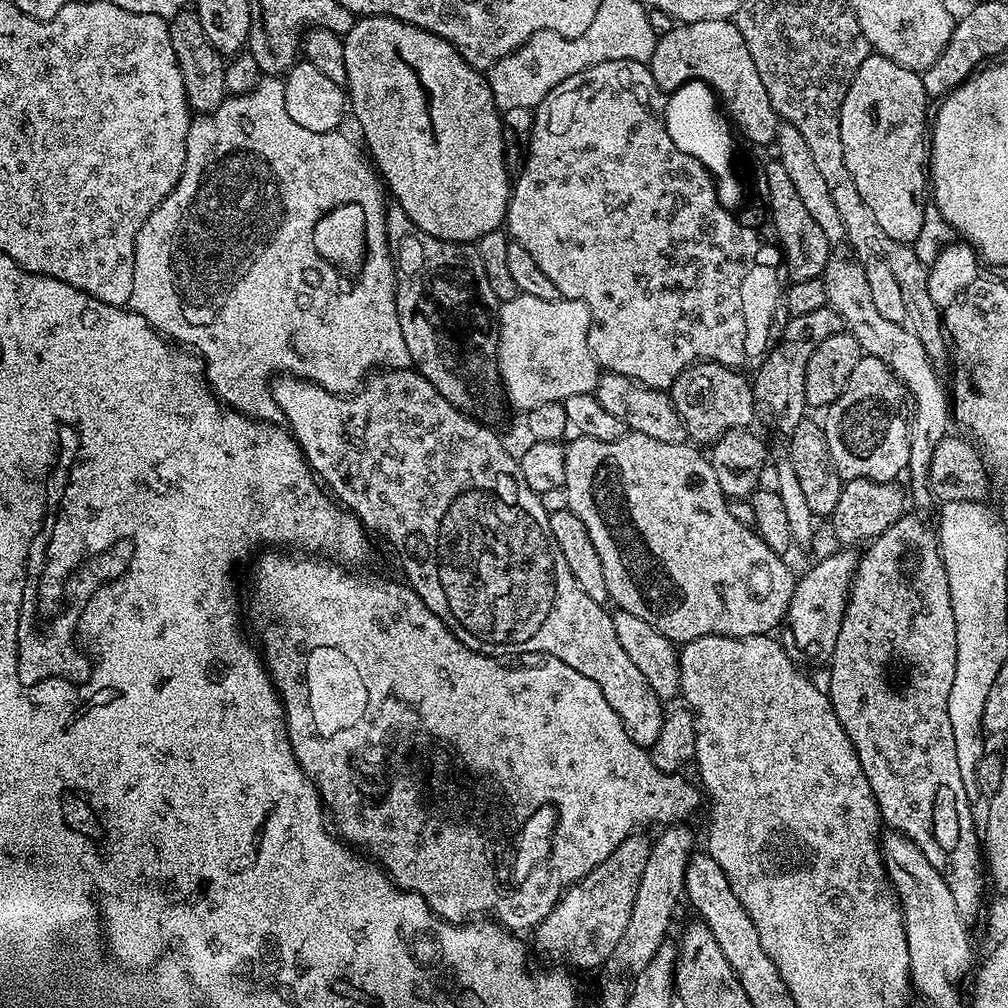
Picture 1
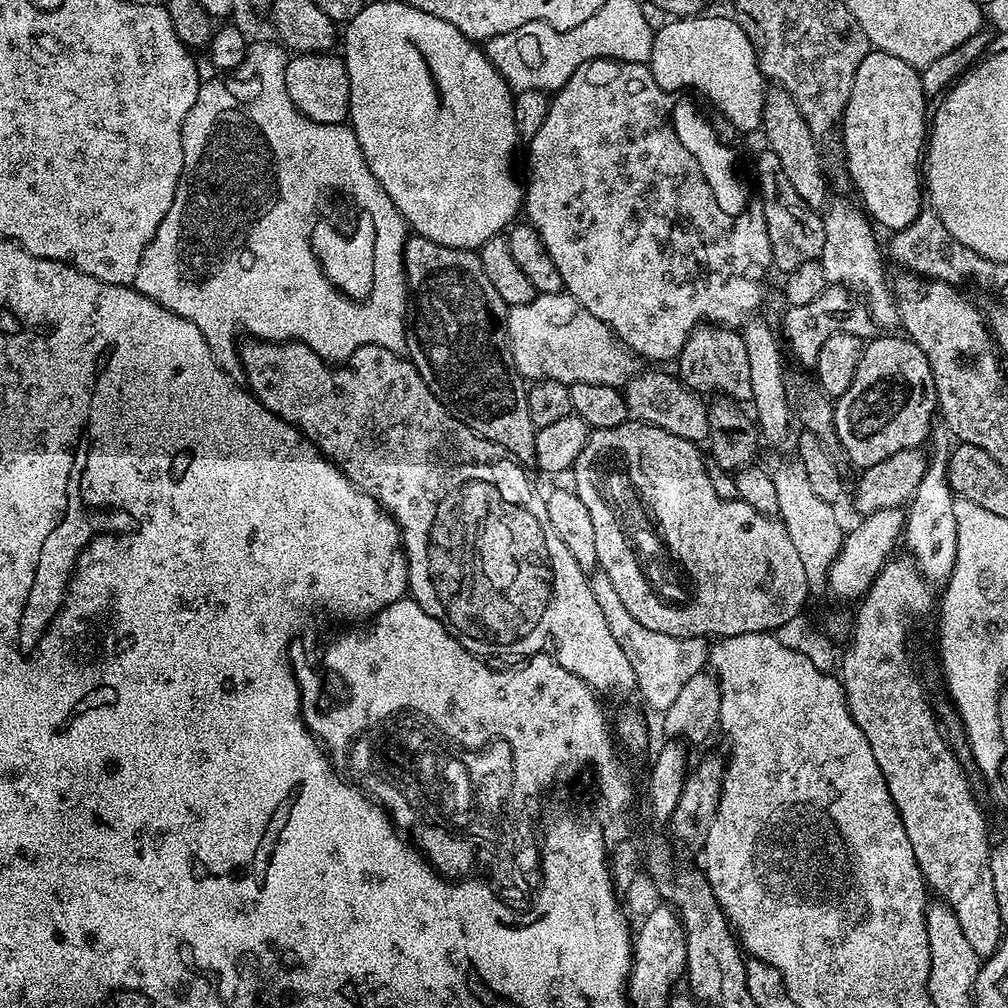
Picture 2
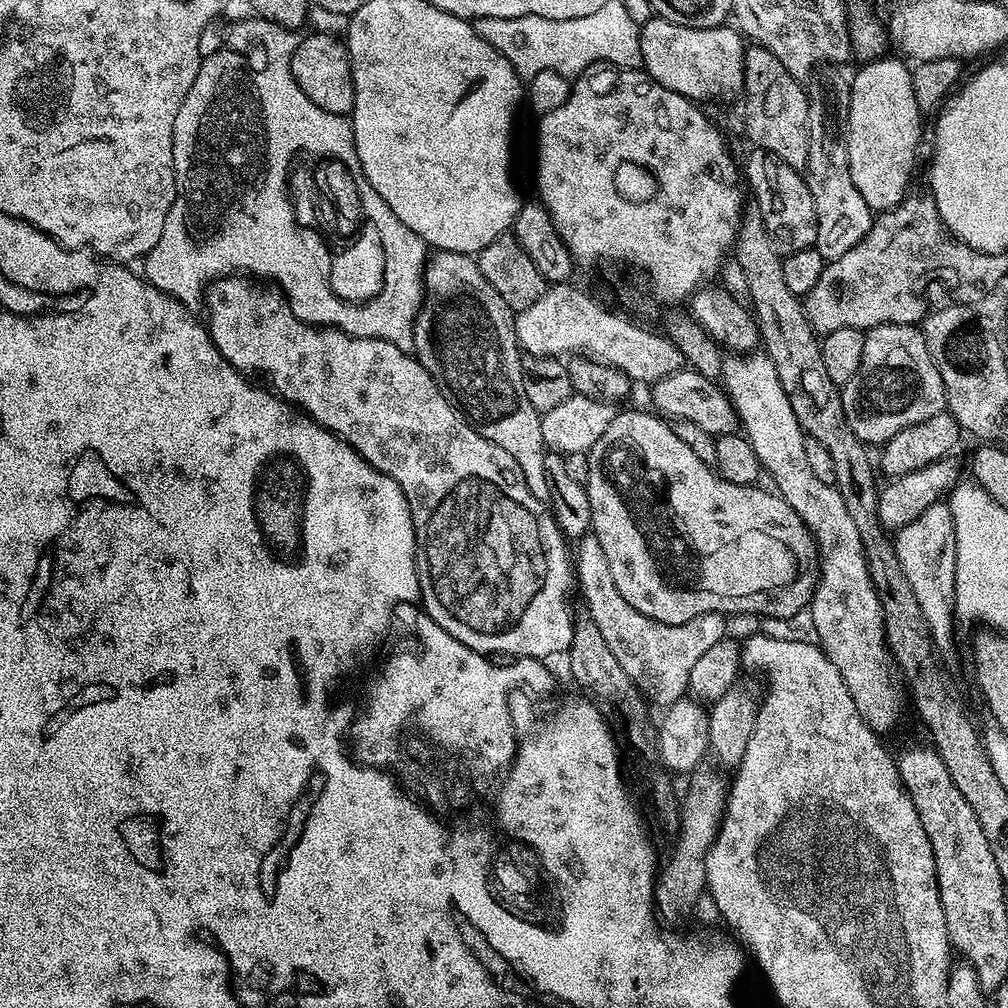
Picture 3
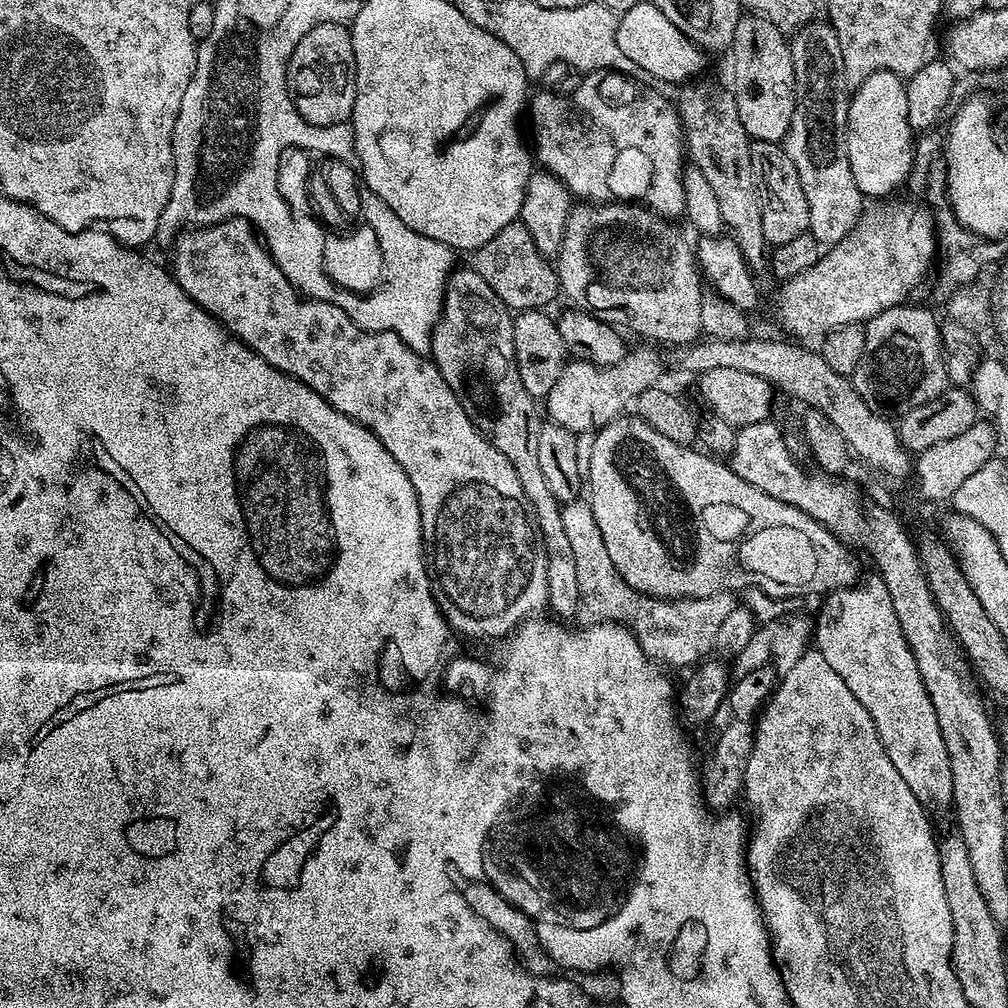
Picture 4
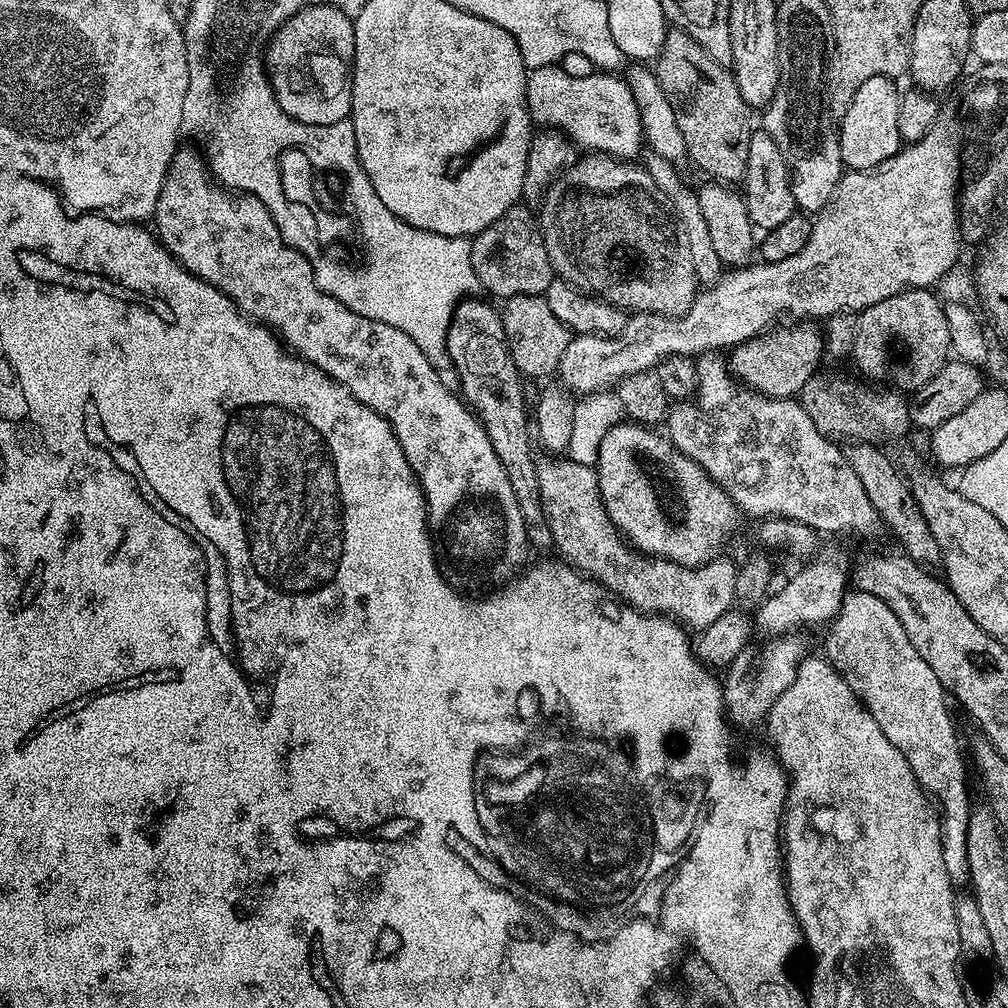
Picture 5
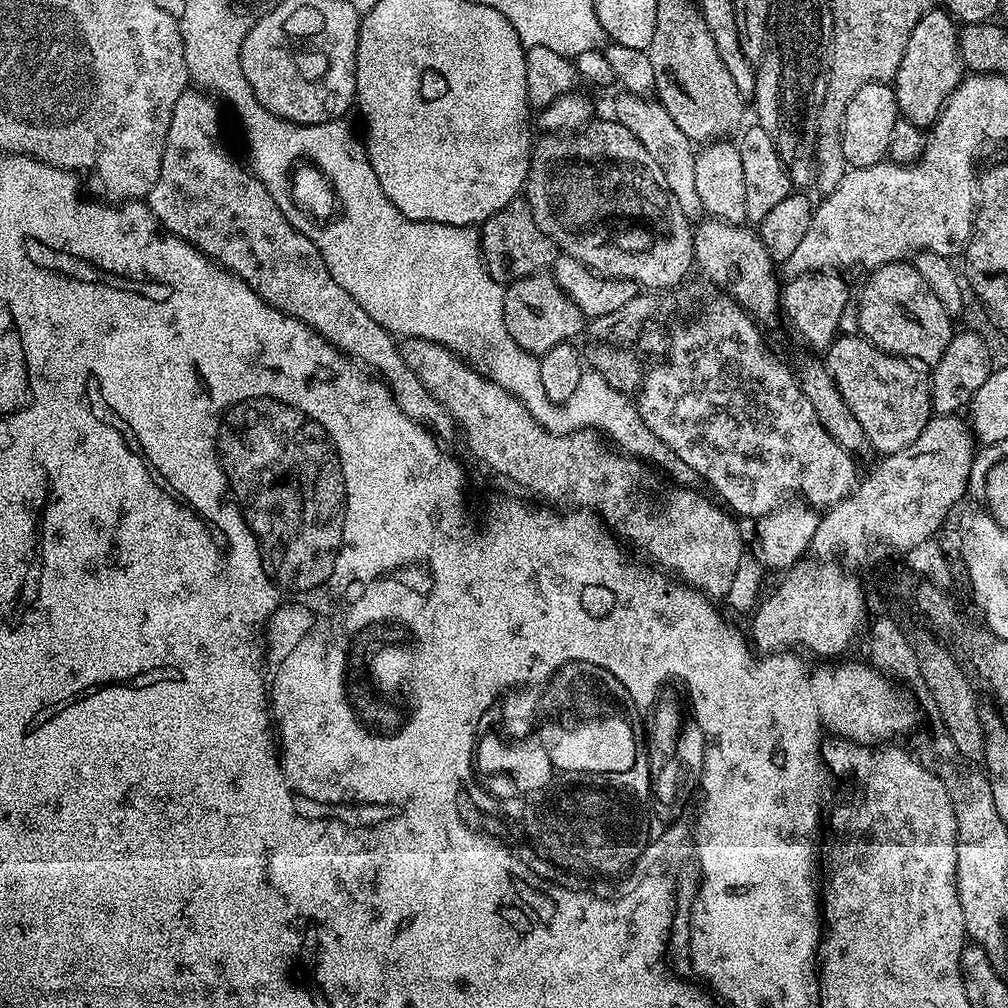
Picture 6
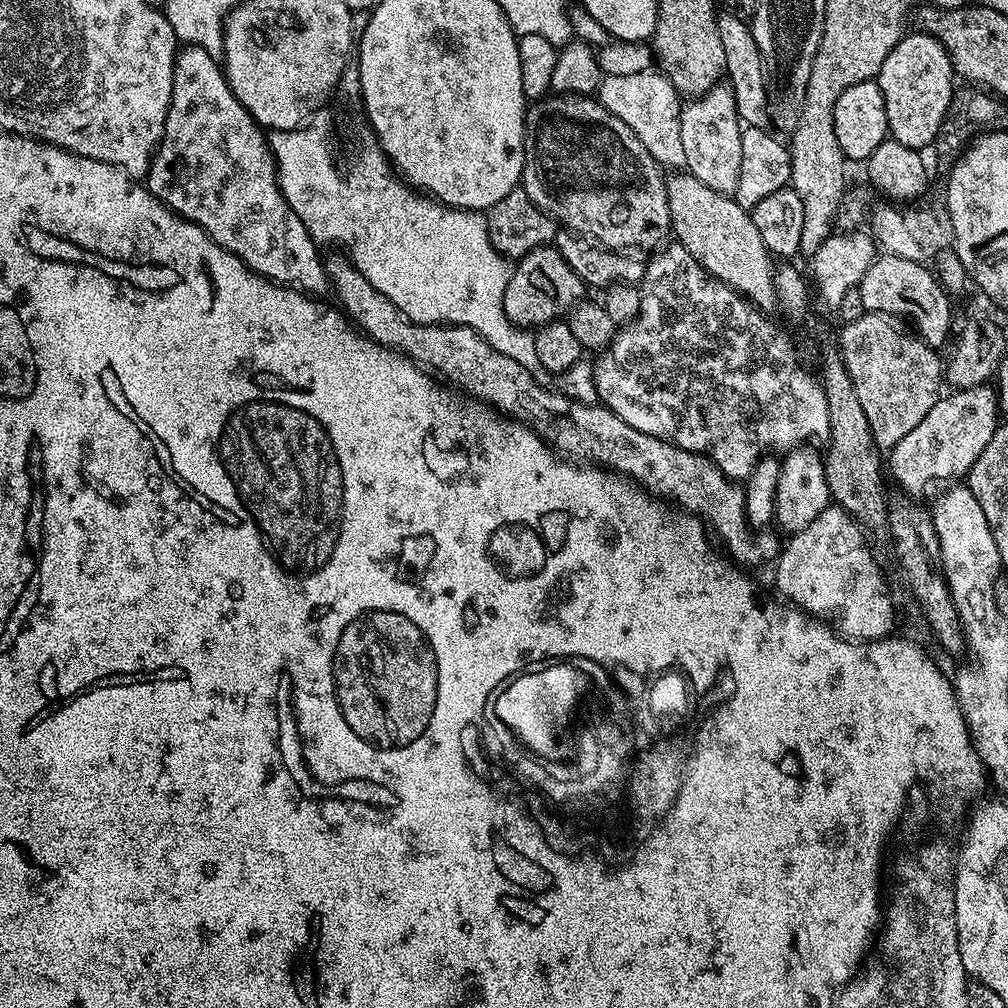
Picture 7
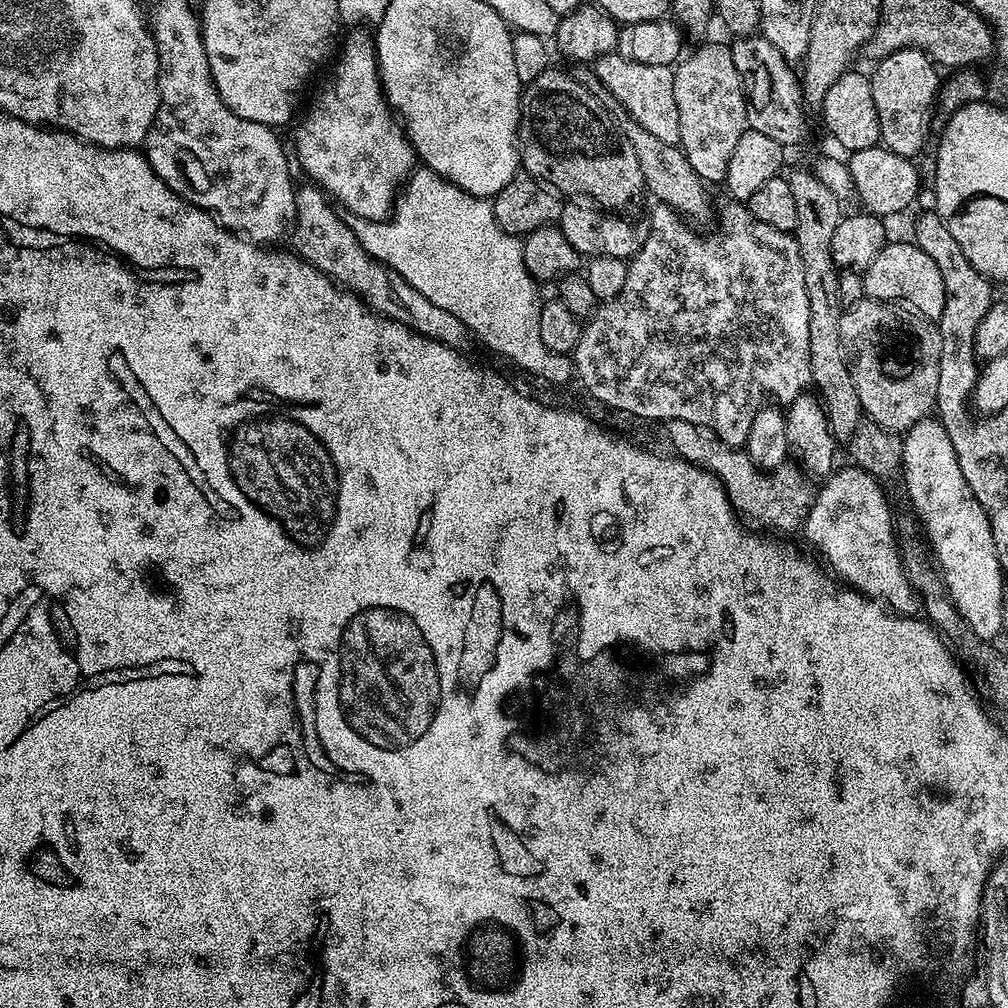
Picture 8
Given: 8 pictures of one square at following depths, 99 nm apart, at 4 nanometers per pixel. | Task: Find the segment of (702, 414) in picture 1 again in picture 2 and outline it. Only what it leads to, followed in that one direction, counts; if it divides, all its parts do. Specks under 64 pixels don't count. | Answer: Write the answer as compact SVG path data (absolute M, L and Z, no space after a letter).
M701 326L688 336L678 357L679 379L697 394L712 392L728 396L737 402L752 399L750 386L750 358L746 358L746 342L739 331L723 326Z

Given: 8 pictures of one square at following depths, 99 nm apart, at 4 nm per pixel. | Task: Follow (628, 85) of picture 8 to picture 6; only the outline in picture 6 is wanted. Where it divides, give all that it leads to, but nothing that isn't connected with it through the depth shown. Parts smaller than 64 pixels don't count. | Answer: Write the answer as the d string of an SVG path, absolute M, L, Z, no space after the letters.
M620 94L616 100L614 119L622 126L626 126L626 130L630 130L630 134L634 134L634 138L638 138L638 142L642 142L642 146L646 146L650 158L653 158L654 162L661 167L667 189L677 199L678 206L681 207L688 220L694 222L701 219L704 211L698 190L695 189L694 162L696 158L693 141L688 140L686 134L682 134L682 130L678 130L678 126L674 126L674 118L670 118L670 114L666 114L666 110L661 106L659 100Z

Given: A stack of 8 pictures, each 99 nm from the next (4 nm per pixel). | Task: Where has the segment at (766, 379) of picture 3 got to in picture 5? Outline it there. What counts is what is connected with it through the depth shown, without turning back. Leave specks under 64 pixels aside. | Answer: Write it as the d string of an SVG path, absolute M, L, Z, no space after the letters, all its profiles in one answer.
M849 591L842 602L840 613L827 625L826 631L828 637L824 640L823 655L828 663L836 668L836 673L850 686L852 693L864 703L864 708L874 718L874 722L878 722L882 734L886 734L886 738L890 738L890 742L898 746L906 762L910 762L910 770L916 781L924 787L925 792L934 797L940 817L942 858L946 862L946 870L953 885L967 885L970 877L966 834L974 801L968 797L969 765L966 763L965 749L964 752L960 749L960 740L956 737L956 728L952 725L948 704L944 701L944 684L938 678L938 674L934 674L934 670L926 666L922 654L914 650L910 638L906 638L906 630L902 630L902 622L898 622L898 617L894 615L894 610L890 610L890 606L882 602L882 598L874 598L874 594Z

